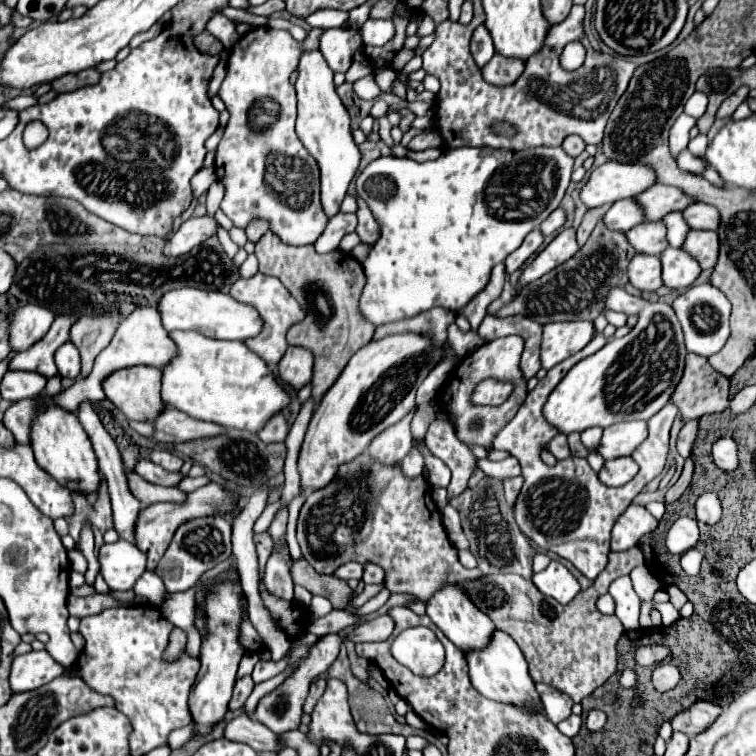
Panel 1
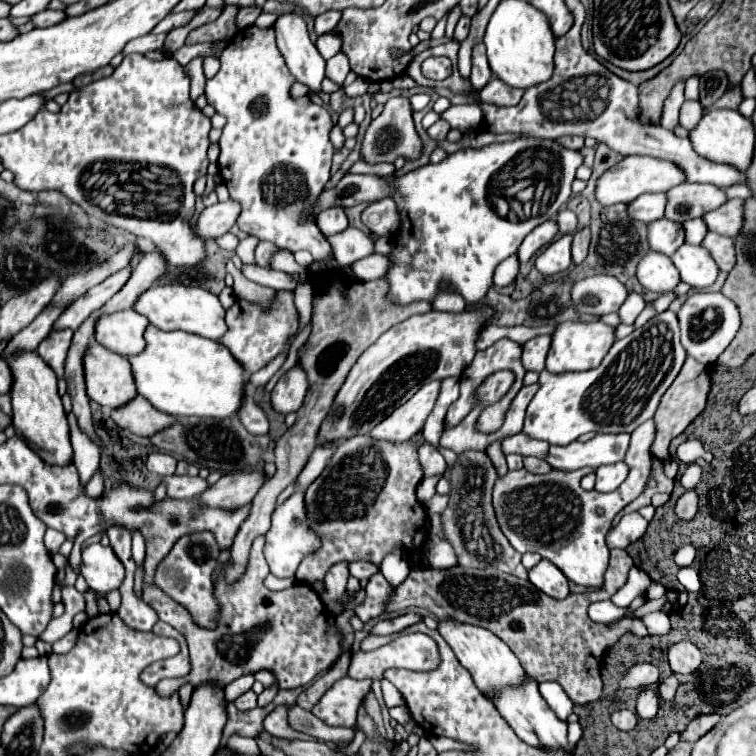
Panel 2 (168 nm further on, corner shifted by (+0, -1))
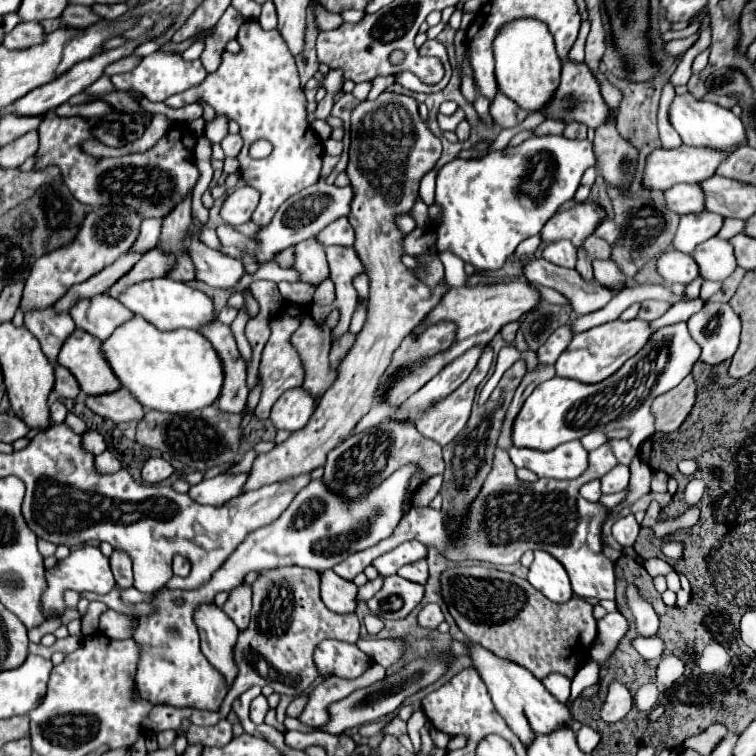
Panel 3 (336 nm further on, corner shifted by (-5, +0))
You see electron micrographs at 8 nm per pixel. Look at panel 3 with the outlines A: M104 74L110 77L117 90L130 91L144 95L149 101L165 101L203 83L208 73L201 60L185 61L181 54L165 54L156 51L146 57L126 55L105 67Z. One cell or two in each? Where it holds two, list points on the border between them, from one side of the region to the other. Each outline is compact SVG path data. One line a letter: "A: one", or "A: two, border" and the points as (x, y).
A: two, border (144, 57), (131, 70), (115, 73), (110, 77)

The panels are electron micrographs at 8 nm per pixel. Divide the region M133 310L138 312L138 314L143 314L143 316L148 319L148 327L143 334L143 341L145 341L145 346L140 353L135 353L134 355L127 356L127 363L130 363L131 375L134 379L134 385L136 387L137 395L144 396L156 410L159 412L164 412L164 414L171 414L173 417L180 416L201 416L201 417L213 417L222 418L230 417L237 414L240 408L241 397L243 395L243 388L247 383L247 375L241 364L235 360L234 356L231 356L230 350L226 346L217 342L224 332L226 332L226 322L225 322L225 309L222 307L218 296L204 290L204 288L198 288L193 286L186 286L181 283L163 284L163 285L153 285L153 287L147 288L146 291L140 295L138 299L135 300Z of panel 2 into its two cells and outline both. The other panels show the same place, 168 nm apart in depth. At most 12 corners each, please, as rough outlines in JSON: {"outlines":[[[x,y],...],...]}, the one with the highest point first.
{"outlines":[[[153,285],[133,310],[166,332],[209,340],[226,332],[218,296]],[[148,325],[137,395],[173,417],[237,414],[247,375],[217,341]]]}

